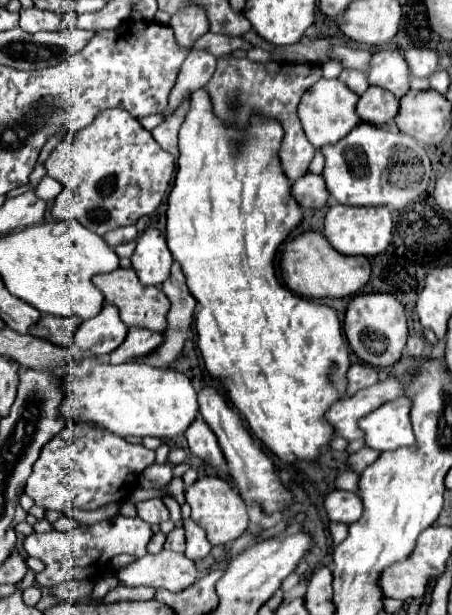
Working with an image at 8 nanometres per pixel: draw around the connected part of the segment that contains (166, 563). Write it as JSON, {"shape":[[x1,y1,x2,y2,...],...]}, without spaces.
{"shape":[[175,551,145,555,125,569,119,569,115,575,125,587,147,585,153,589,167,589,171,593,179,593,199,579,195,563]]}

